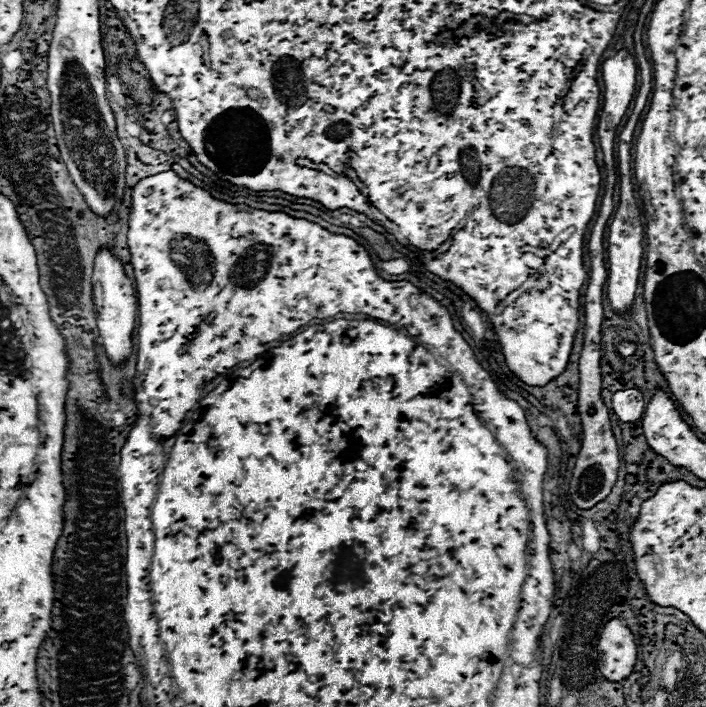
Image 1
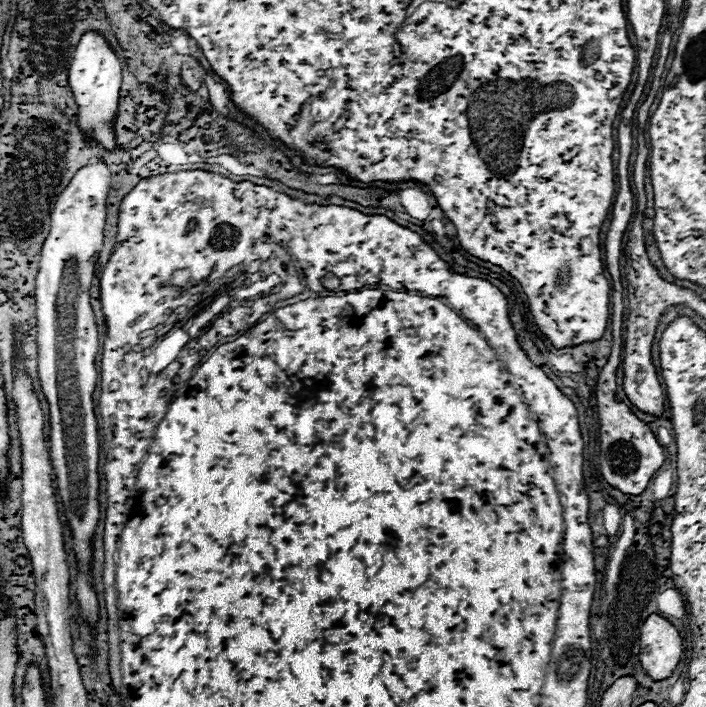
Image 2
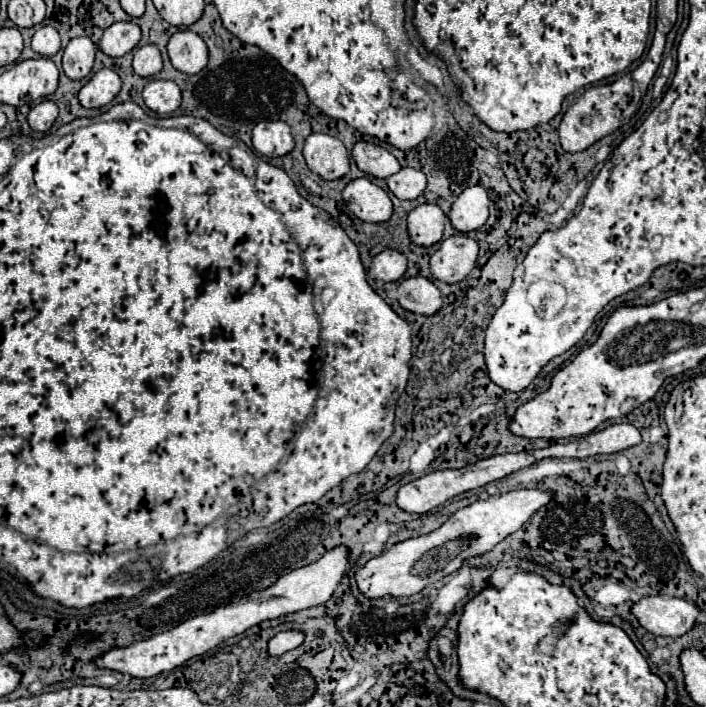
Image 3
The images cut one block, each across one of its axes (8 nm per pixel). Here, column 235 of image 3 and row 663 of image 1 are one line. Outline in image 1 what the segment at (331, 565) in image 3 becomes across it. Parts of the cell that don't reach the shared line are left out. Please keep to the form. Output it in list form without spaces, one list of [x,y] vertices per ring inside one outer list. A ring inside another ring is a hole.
[[[610,620],[598,642],[600,650],[600,672],[610,682],[620,682],[628,678],[636,666],[636,642],[632,630],[624,624],[624,620]]]

